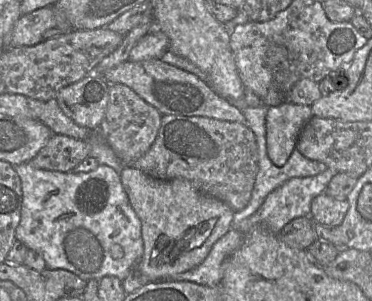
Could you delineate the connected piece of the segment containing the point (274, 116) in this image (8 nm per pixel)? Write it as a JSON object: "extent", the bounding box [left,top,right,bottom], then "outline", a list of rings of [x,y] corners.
{"extent":[266,101,312,167],"outline":[[[284,101],[279,106],[268,107],[266,114],[267,154],[274,165],[277,167],[285,165],[297,145],[302,128],[312,117],[311,106],[308,105]]]}

